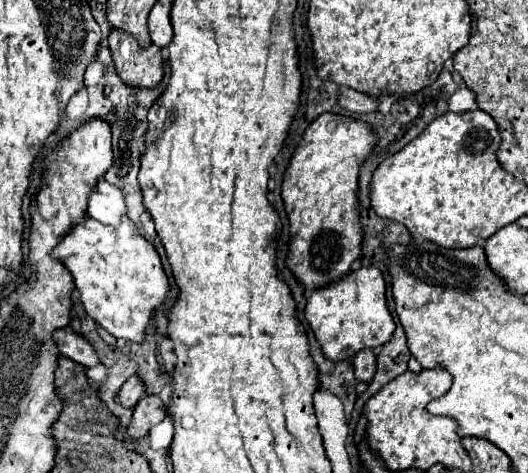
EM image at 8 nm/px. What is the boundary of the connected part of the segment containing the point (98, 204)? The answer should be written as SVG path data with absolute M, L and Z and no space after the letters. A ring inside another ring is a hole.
M99 180L87 200L87 214L101 224L117 226L121 216L125 216L125 200L117 186Z

